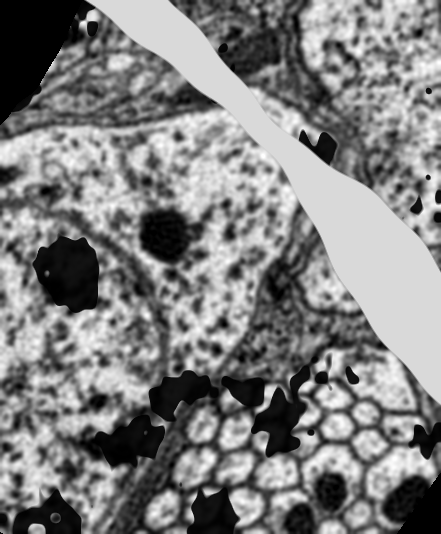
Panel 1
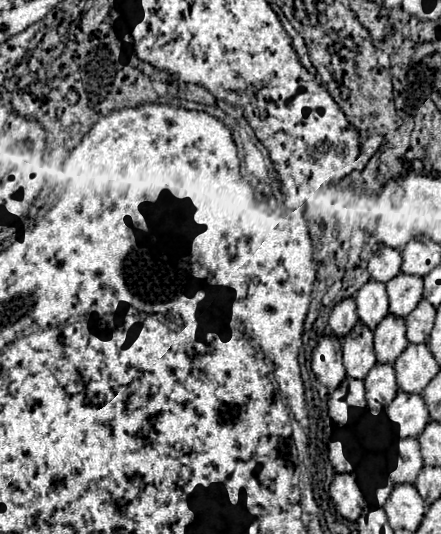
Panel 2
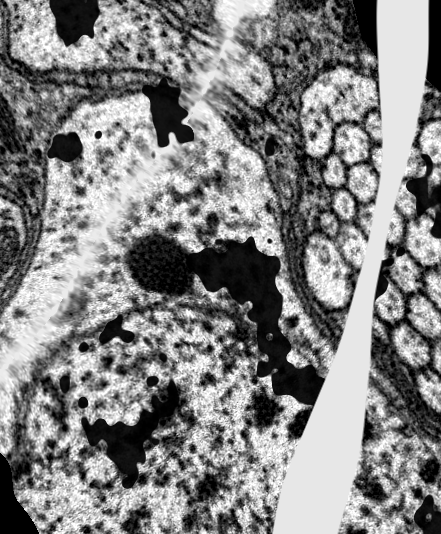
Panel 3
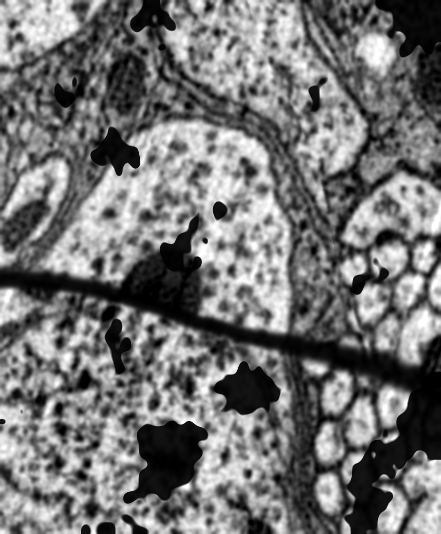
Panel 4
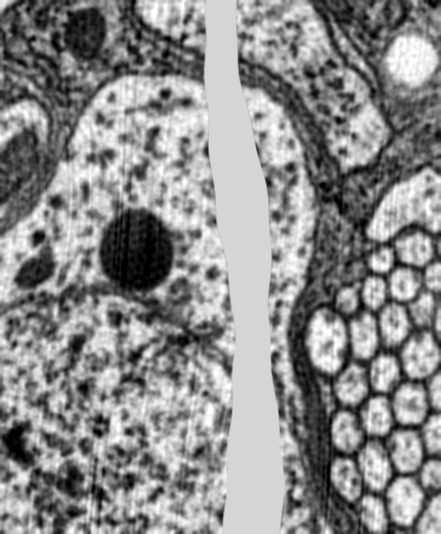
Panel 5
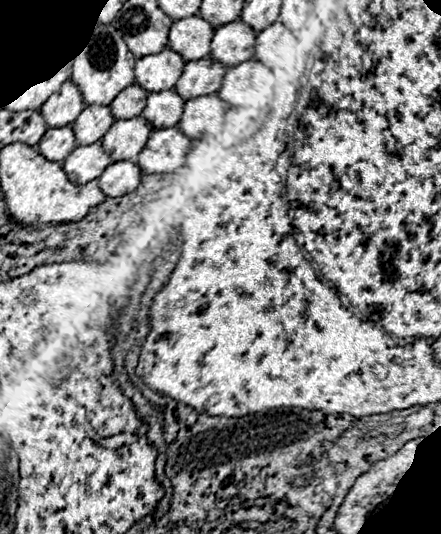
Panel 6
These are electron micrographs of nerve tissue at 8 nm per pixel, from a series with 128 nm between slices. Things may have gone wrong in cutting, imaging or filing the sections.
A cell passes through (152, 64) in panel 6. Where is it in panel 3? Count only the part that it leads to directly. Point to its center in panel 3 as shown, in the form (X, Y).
(426, 242)

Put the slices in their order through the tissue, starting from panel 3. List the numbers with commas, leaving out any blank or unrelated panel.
3, 5, 4, 2, 1, 6

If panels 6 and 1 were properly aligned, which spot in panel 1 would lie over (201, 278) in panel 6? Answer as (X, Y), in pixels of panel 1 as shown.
(237, 250)

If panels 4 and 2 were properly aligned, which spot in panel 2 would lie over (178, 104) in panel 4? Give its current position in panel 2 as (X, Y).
(152, 81)

